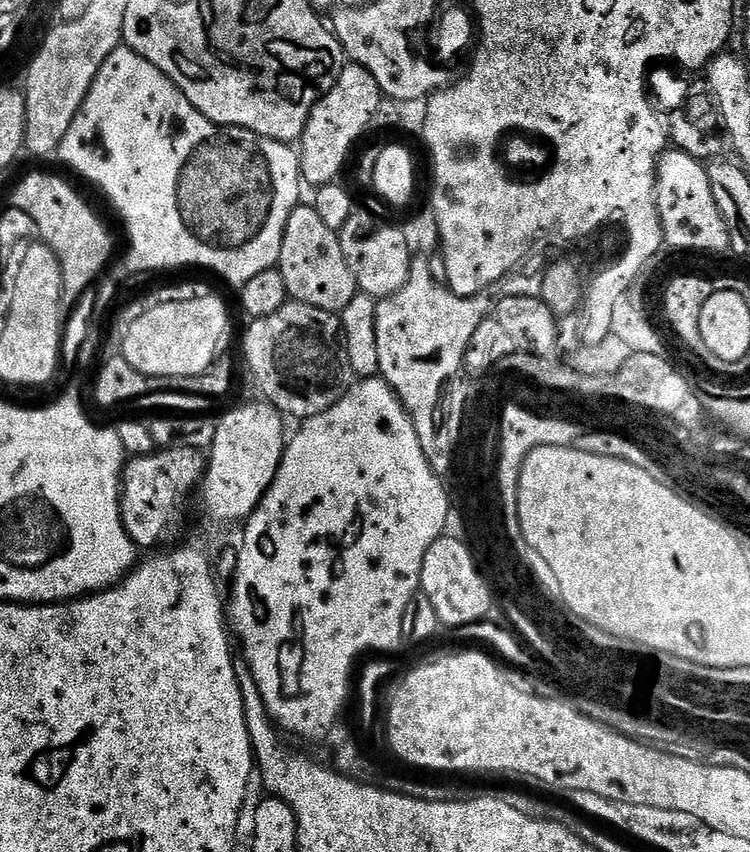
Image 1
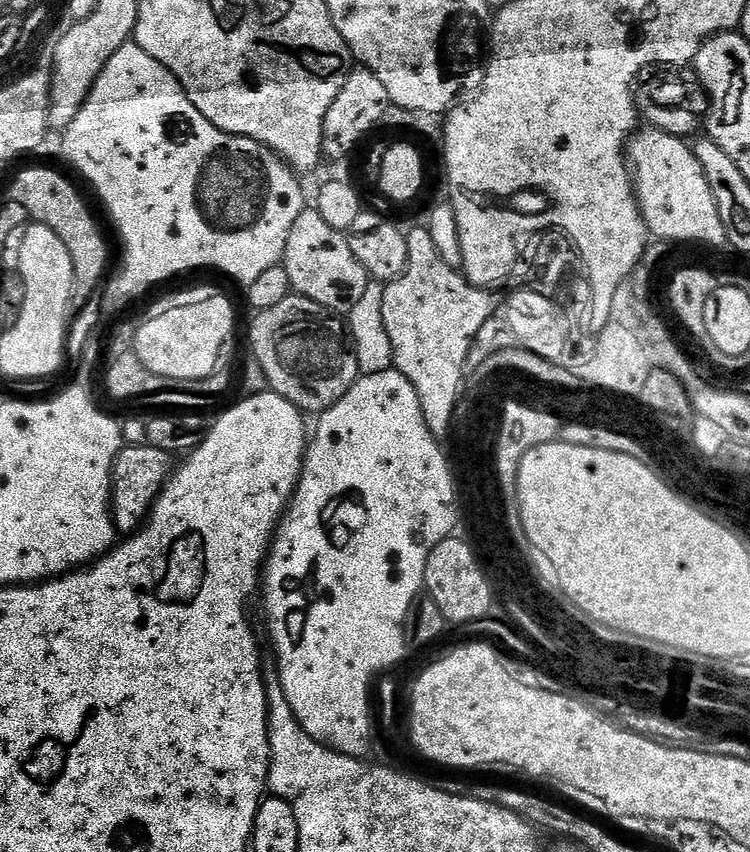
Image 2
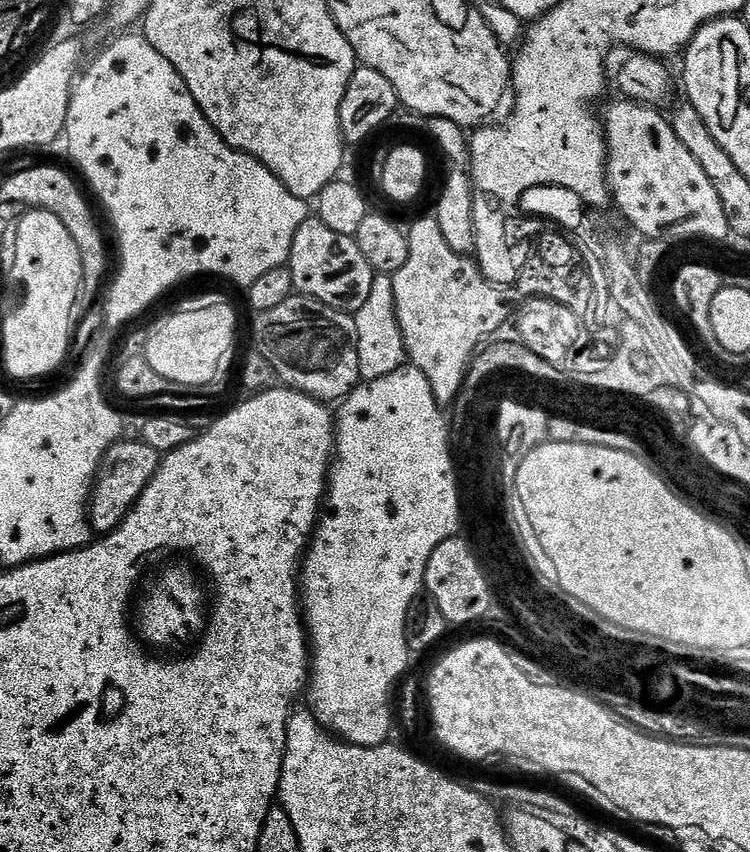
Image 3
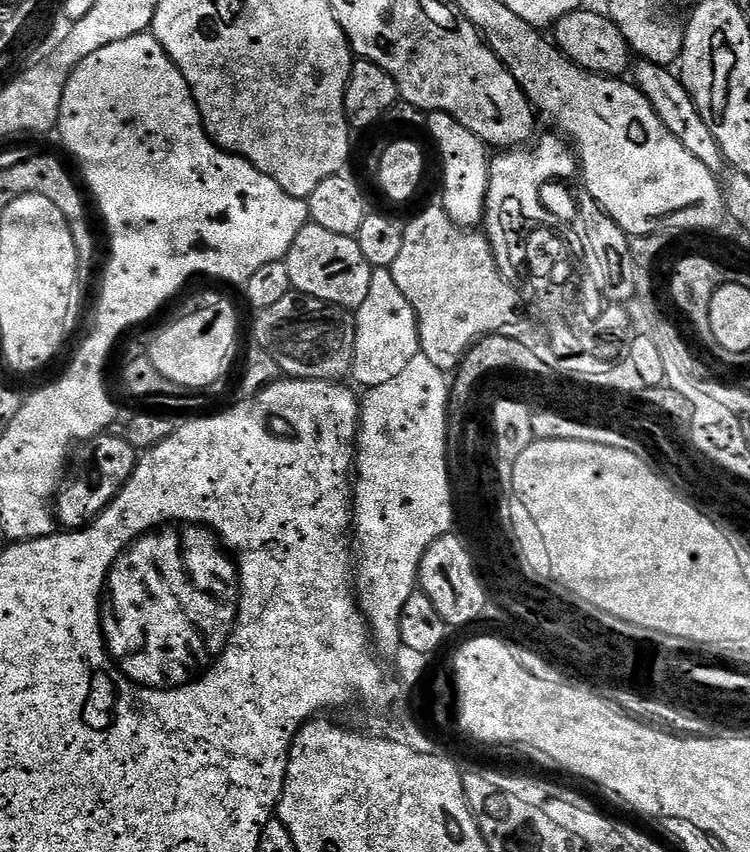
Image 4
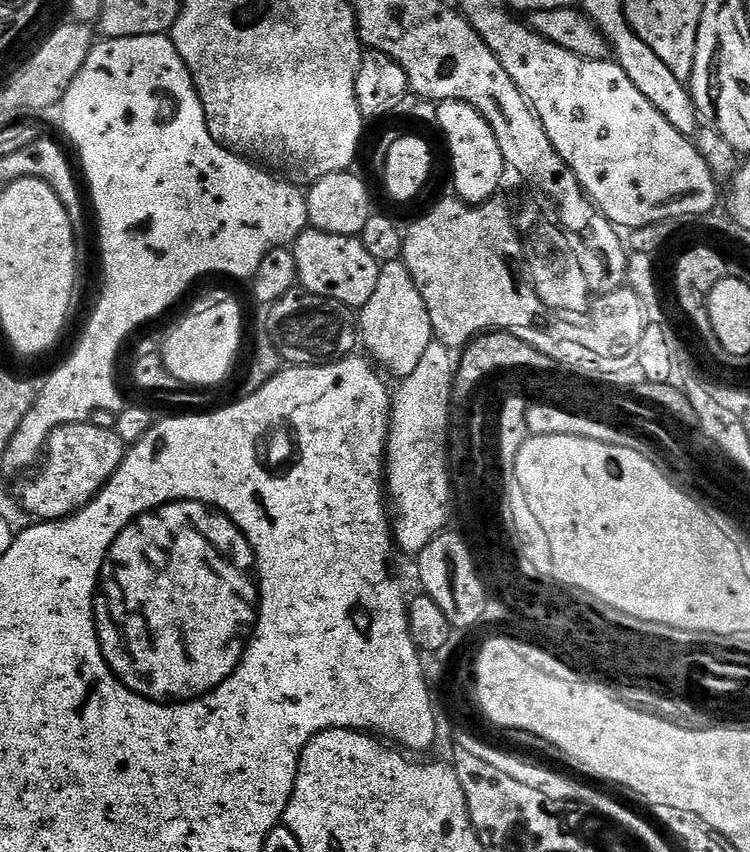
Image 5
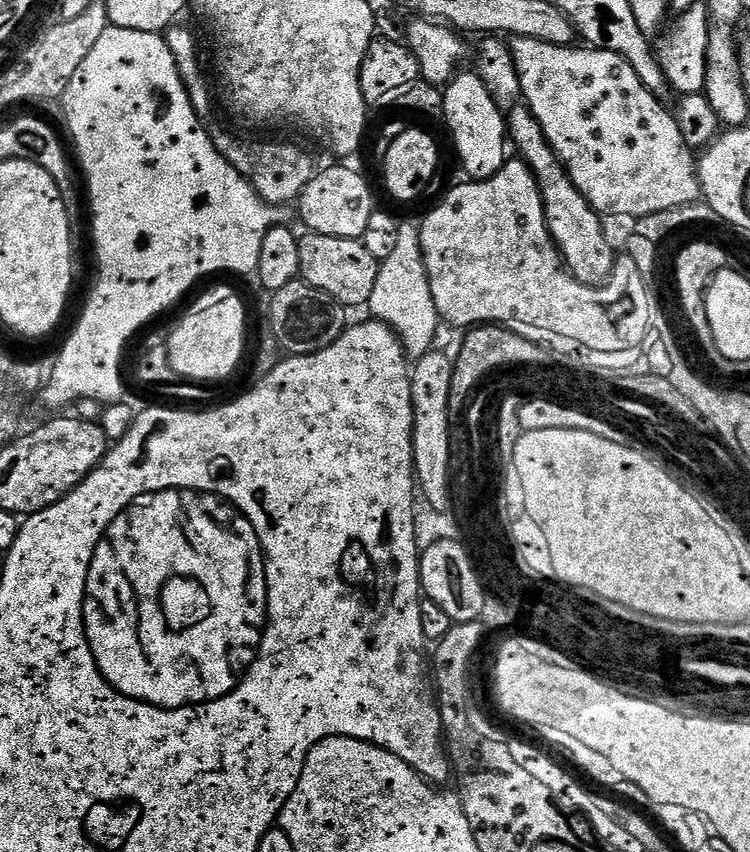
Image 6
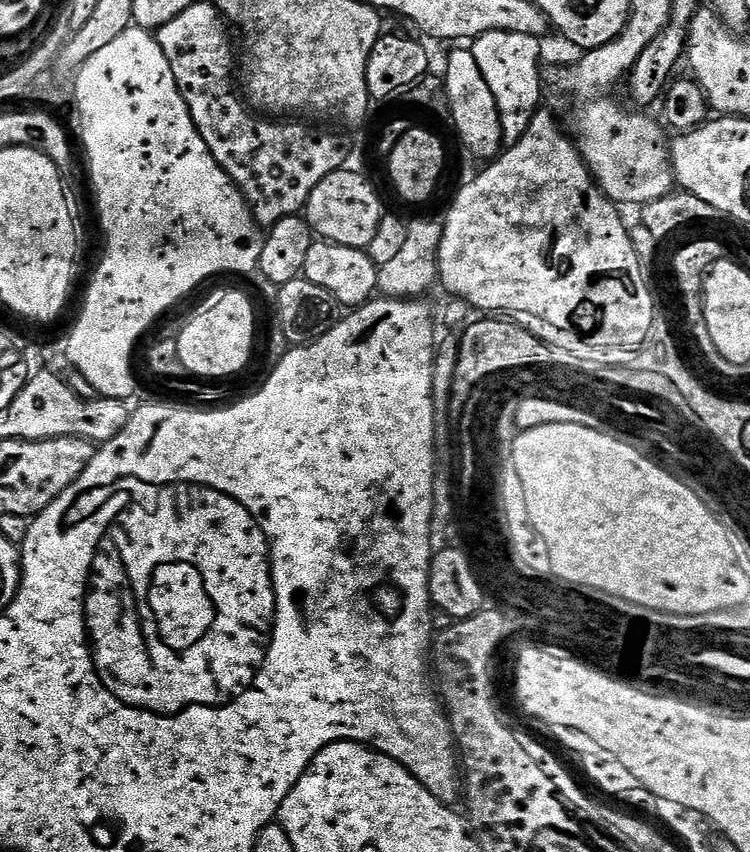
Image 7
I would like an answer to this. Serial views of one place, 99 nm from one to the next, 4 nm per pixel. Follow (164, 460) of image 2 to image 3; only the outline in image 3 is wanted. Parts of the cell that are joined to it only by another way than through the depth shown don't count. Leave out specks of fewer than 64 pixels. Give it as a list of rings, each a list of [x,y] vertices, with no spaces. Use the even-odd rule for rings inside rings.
[[[119,439],[115,444],[111,444],[100,460],[100,469],[96,472],[96,479],[92,481],[92,494],[88,497],[88,520],[92,523],[93,533],[107,534],[121,527],[126,514],[132,510],[135,504],[139,504],[142,490],[146,490],[148,483],[155,480],[156,471],[161,465],[161,453],[156,452],[150,446],[146,446],[141,439],[134,441]]]

